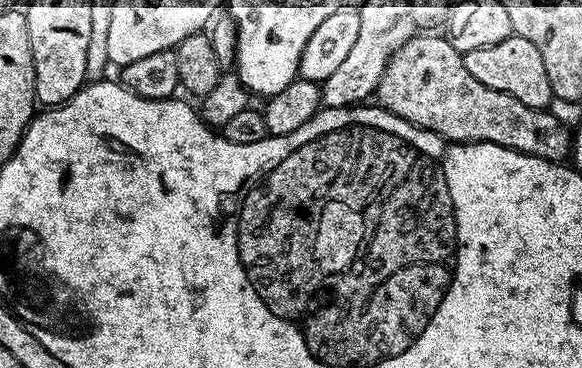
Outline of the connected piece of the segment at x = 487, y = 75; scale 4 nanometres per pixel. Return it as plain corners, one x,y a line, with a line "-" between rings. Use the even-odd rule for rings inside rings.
513,33
506,41
498,41
498,45
470,49
463,52
463,56
470,77
482,81
482,85
490,85
490,89
498,89
498,93
510,93
510,97
518,97
522,105
551,108
554,96
550,77
546,77
546,65
542,65
542,53
534,41
526,41
526,37

